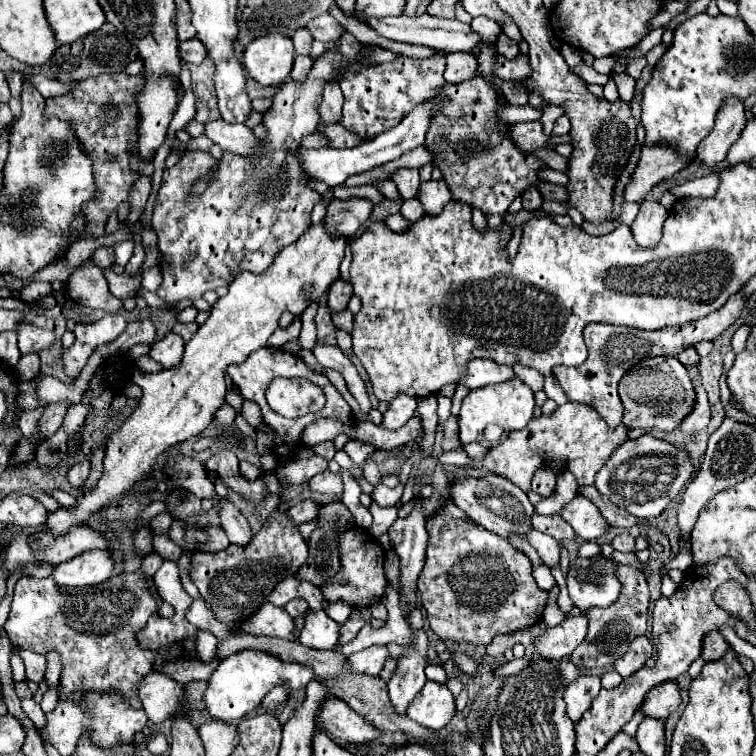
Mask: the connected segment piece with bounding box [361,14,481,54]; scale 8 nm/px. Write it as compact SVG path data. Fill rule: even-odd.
M423 14L423 16L399 16L399 18L369 18L369 16L363 16L361 18L369 28L373 28L379 36L383 38L389 38L389 40L397 40L397 42L407 42L407 44L423 44L423 46L431 46L443 54L449 54L449 52L459 52L459 50L471 50L475 46L481 44L481 38L477 34L471 32L471 26L469 24L463 24L459 20L443 20L443 18L435 18L435 16L429 16L429 14Z

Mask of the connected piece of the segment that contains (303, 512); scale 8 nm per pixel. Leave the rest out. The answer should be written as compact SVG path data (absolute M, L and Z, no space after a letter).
M303 500L287 510L287 518L291 520L293 526L299 526L301 522L309 522L311 518L315 518L317 510L319 510L319 506L313 500Z

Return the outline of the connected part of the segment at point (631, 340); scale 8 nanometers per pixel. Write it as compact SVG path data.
M737 292L735 296L731 296L731 300L727 300L725 308L709 314L703 320L695 320L683 326L667 326L655 332L649 330L637 330L637 328L627 328L627 326L613 326L613 324L599 324L599 322L589 322L585 326L585 344L589 348L589 356L585 360L585 364L581 364L579 368L555 368L555 378L559 380L567 400L573 402L585 402L591 404L595 408L599 408L599 414L611 424L621 424L621 416L623 416L623 404L621 398L617 394L617 384L621 380L621 376L637 362L651 358L651 356L675 356L677 352L681 352L687 346L693 346L701 340L715 340L727 326L731 326L743 310L745 298L741 296L741 292Z

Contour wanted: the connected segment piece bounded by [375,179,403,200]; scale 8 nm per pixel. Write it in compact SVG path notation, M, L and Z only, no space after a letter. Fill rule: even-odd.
M388 179L378 182L375 186L386 198L391 200L403 200L397 190L396 184L392 180Z

